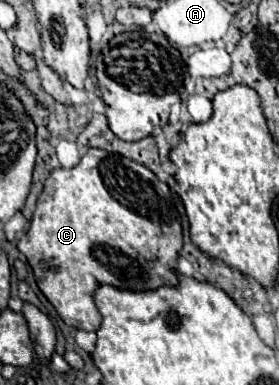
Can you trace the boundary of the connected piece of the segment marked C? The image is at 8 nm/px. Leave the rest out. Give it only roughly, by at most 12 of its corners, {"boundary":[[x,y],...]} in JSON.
{"boundary":[[143,164],[49,174],[17,248],[61,320],[99,284],[177,284],[181,220]]}

